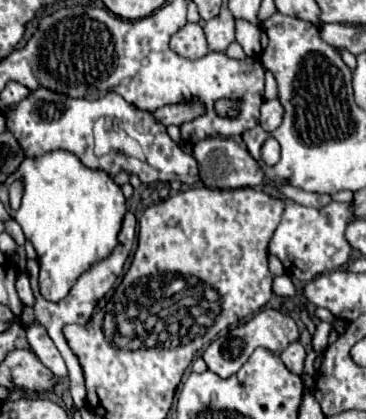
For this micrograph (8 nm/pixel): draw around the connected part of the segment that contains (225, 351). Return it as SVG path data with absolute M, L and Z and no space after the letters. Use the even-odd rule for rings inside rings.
M263 308L249 322L245 322L241 326L235 326L225 336L211 342L207 346L207 350L203 352L203 360L205 360L205 364L209 366L211 372L219 374L221 378L227 378L227 376L235 374L247 362L247 358L253 354L255 348L267 348L269 352L279 356L295 340L299 340L299 330L297 330L295 320L287 312L273 310L273 308Z

